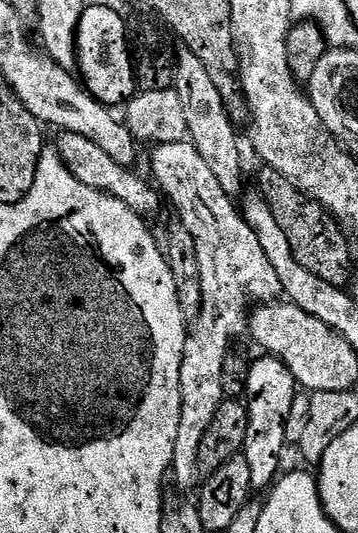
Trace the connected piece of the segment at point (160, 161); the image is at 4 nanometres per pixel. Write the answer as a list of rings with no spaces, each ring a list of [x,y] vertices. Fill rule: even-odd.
[[[187,140],[185,142],[177,142],[176,144],[164,144],[163,146],[154,146],[152,152],[154,152],[154,155],[150,158],[150,166],[152,169],[154,169],[154,178],[153,181],[157,183],[157,185],[160,187],[161,193],[165,195],[165,197],[168,199],[170,197],[170,202],[172,205],[175,206],[176,209],[178,209],[177,217],[182,221],[186,227],[188,228],[188,232],[192,232],[192,240],[196,240],[196,256],[200,260],[200,288],[202,289],[202,307],[200,308],[200,312],[198,313],[198,317],[193,319],[192,325],[189,327],[187,336],[186,336],[186,343],[184,344],[184,352],[182,353],[182,363],[180,364],[180,400],[182,403],[180,404],[180,429],[176,432],[176,448],[172,452],[172,460],[170,461],[170,465],[172,467],[172,482],[174,478],[174,482],[176,485],[179,486],[182,490],[190,490],[199,485],[200,479],[203,477],[204,471],[201,466],[201,464],[198,463],[200,460],[200,444],[204,444],[204,432],[208,432],[208,424],[212,424],[212,416],[216,416],[216,408],[220,408],[220,404],[224,400],[224,395],[219,387],[218,381],[220,380],[220,368],[224,364],[224,360],[226,359],[226,355],[231,353],[232,346],[230,346],[230,341],[233,340],[234,337],[237,336],[237,334],[243,334],[245,335],[248,330],[248,309],[246,310],[246,297],[250,297],[252,301],[254,301],[254,304],[265,304],[267,302],[275,301],[279,297],[279,295],[282,294],[282,285],[280,284],[280,276],[276,276],[276,268],[272,268],[272,264],[268,264],[268,256],[264,256],[264,248],[260,248],[260,240],[256,240],[256,232],[252,232],[252,228],[249,226],[249,224],[246,223],[245,218],[243,217],[241,209],[236,205],[235,199],[231,197],[231,195],[228,195],[224,192],[224,188],[220,188],[220,180],[216,180],[216,176],[212,176],[212,168],[208,168],[208,164],[204,164],[204,156],[200,156],[200,152],[196,147],[194,146],[194,143]]]

